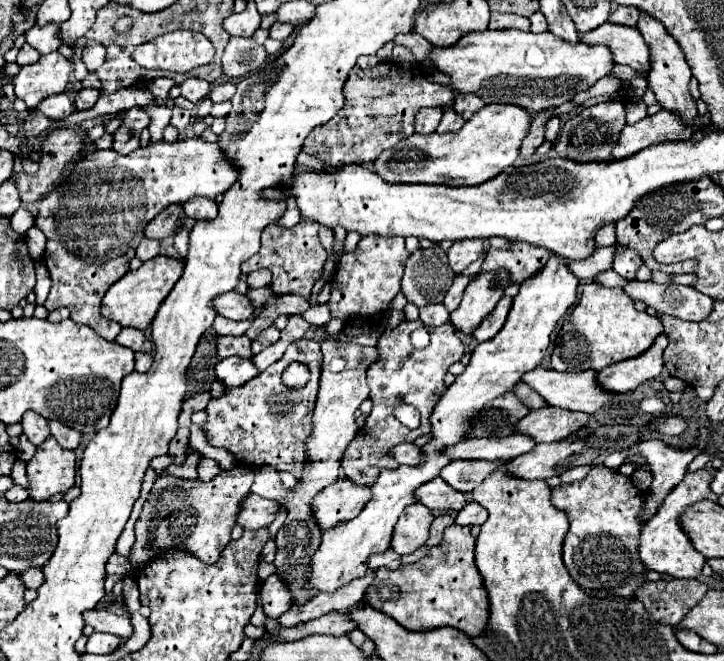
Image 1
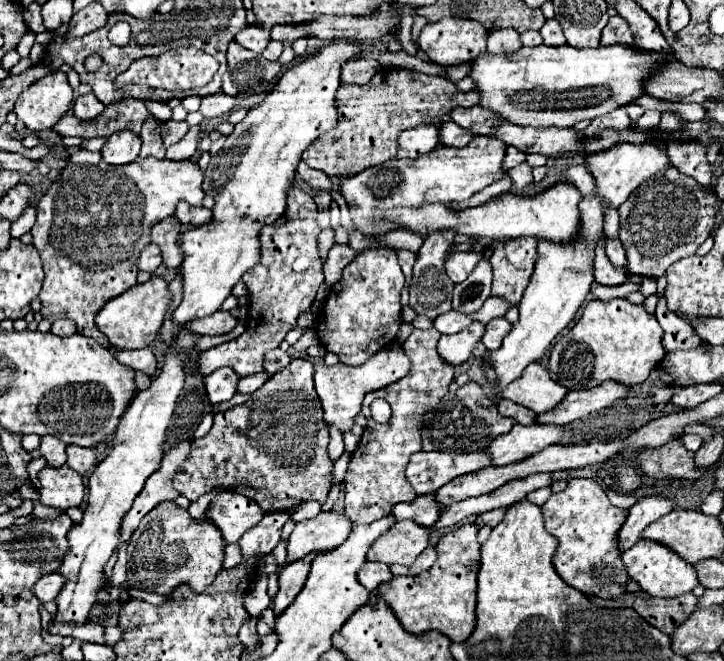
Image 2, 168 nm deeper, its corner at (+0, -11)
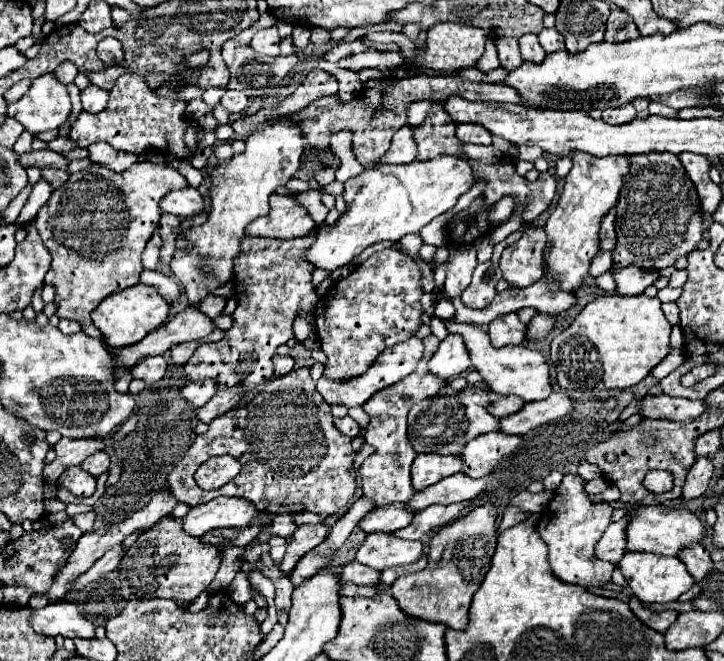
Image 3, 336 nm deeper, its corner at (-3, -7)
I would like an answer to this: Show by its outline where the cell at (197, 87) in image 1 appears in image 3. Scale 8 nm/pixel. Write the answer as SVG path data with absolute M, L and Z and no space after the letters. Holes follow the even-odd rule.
M227 89L225 95L221 97L221 105L223 105L229 113L241 113L241 111L247 109L249 101L247 101L247 97L245 97L241 91L231 91L231 89Z

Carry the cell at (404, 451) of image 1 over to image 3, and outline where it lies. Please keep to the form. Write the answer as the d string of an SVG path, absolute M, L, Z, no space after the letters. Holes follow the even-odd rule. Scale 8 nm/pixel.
M417 455L411 465L411 479L415 491L421 491L441 479L459 473L463 459L459 455Z

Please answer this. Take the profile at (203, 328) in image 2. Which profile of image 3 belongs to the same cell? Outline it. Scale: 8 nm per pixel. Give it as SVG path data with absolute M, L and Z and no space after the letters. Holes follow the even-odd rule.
M185 307L181 313L165 321L159 329L151 331L139 343L127 345L123 349L113 349L113 353L117 355L117 361L131 369L139 359L147 355L163 355L177 343L203 339L213 331L215 331L213 319L209 319L207 315L203 315L203 311L197 311L195 307Z

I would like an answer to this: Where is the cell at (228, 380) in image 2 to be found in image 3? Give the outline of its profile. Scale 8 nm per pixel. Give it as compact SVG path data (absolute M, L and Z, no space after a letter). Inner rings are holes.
M203 379L203 381L187 381L181 387L181 397L187 399L193 407L203 407L217 391L219 387L215 387L215 381Z

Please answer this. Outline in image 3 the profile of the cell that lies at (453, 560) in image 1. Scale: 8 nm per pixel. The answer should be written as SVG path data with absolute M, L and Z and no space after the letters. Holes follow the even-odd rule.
M481 505L473 509L469 515L449 523L441 531L431 537L431 547L441 547L441 553L431 555L427 569L399 577L391 585L391 595L397 605L411 617L423 621L437 621L447 625L449 629L465 629L469 621L469 605L479 589L485 573L489 571L489 563L495 551L497 533L495 533L495 517L497 511L491 505Z

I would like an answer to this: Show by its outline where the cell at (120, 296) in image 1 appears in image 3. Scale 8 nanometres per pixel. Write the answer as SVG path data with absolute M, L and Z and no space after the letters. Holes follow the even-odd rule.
M137 283L135 287L109 295L103 303L99 303L99 307L93 311L91 319L93 319L93 325L103 333L105 343L119 349L119 347L133 345L137 341L141 341L143 337L147 337L153 329L157 329L161 323L165 323L167 315L169 315L169 303L163 299L163 295L157 291L157 287Z

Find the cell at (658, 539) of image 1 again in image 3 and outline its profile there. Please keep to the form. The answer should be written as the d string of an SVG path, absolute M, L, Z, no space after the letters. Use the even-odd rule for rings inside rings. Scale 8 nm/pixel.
M629 551L619 561L619 569L621 569L623 577L627 579L629 587L633 589L633 593L643 603L671 603L671 601L677 601L695 583L695 579L691 577L691 573L685 569L685 565L681 563L681 559L677 559L677 557L665 557L665 555L655 555L655 553Z

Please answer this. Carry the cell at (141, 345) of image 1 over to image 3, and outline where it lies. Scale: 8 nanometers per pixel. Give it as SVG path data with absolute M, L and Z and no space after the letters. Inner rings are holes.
M155 355L155 357L141 359L141 361L131 369L131 375L133 375L133 379L143 379L145 383L153 385L155 381L159 381L159 379L165 375L165 369L167 369L165 357Z

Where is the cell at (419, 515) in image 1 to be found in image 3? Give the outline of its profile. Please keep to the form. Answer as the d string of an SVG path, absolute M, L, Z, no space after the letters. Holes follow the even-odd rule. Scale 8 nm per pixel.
M371 533L365 535L365 541L361 543L355 559L377 571L383 571L389 567L413 563L421 555L423 555L421 541L399 539L393 533Z

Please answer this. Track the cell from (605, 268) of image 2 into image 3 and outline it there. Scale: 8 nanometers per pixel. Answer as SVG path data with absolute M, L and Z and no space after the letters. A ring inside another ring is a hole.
M639 267L613 269L611 275L615 279L619 295L641 295L645 291L645 287L653 285L659 277L657 271L643 271Z

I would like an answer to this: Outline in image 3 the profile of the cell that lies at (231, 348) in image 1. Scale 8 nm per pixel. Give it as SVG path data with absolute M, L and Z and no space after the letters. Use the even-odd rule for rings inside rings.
M315 225L309 235L297 239L263 239L263 237L241 239L243 247L241 247L241 255L235 259L235 277L233 277L233 289L237 299L237 309L233 313L233 327L225 333L223 341L197 347L197 351L191 355L191 359L185 365L185 375L191 381L215 379L219 389L223 389L225 385L231 387L235 383L245 383L247 391L251 391L259 383L273 377L271 357L275 355L275 349L293 337L293 321L299 315L299 311L313 311L315 303L319 301L311 279L313 267L311 263L307 263L307 259L303 259L303 251L311 247L311 239L315 239L317 229L319 225Z

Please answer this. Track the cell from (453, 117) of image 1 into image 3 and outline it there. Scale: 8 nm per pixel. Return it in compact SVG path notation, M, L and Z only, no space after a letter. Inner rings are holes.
M459 123L457 125L457 139L463 143L479 143L479 145L489 145L493 135L475 123Z

